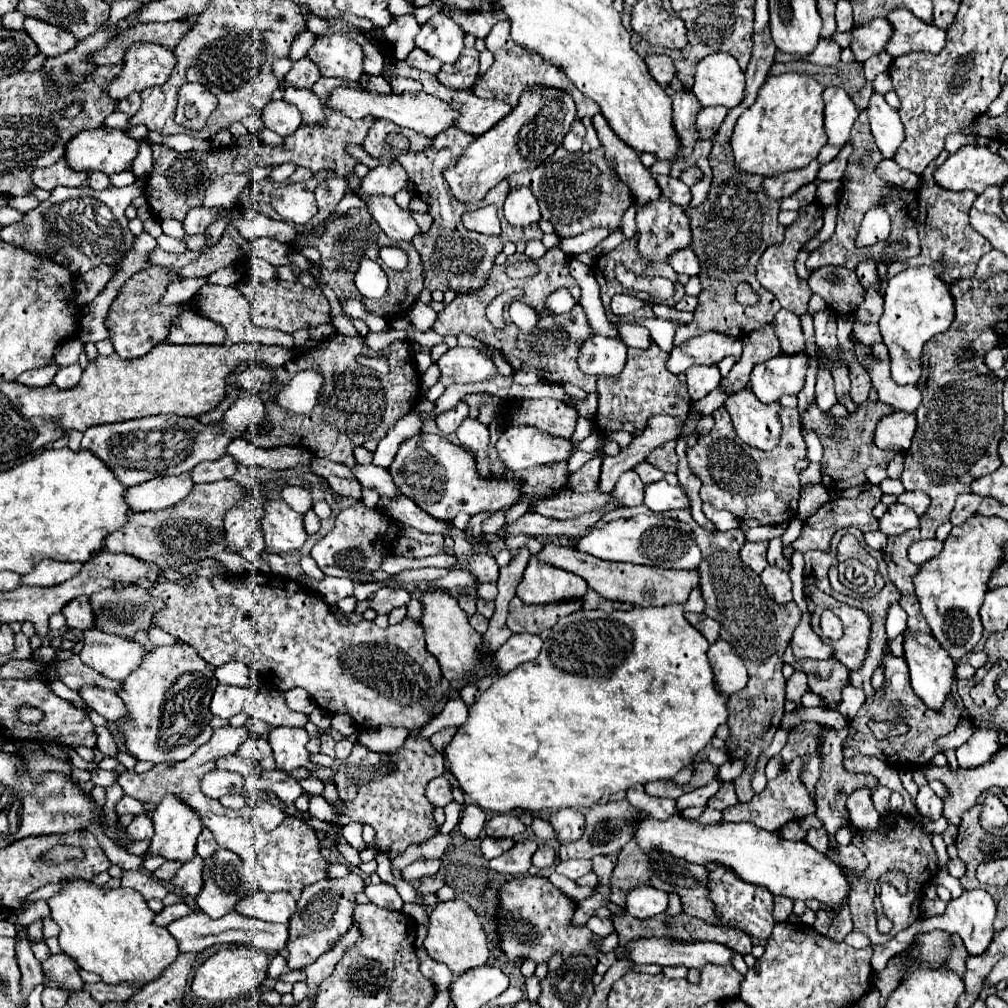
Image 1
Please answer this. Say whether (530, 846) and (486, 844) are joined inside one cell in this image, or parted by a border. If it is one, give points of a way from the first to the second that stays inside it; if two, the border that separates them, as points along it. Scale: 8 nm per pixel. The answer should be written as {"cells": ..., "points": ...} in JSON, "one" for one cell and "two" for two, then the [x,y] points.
{"cells":"two","points":[[488,860],[499,857],[505,851],[509,851],[513,847],[514,842]]}

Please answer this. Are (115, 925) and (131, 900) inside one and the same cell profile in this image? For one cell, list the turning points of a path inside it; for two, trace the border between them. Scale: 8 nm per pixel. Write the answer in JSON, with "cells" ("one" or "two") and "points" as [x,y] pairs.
{"cells":"one","points":[[127,912]]}

